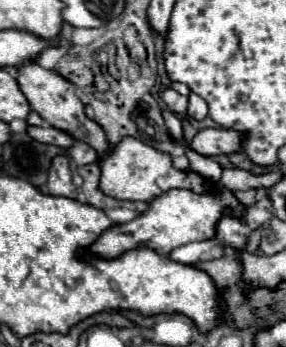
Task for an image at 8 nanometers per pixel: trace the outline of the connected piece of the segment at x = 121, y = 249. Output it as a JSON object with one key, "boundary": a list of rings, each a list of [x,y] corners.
{"boundary":[[[217,184],[217,190],[219,190],[217,194],[195,194],[191,190],[167,190],[161,196],[153,198],[149,202],[149,208],[139,216],[135,216],[131,222],[113,224],[111,228],[107,228],[91,246],[85,248],[85,252],[111,260],[135,248],[149,248],[161,256],[167,256],[177,246],[211,240],[215,236],[215,222],[225,212],[231,212],[239,218],[239,214],[243,214],[245,210],[237,202],[237,198],[221,184]]]}

